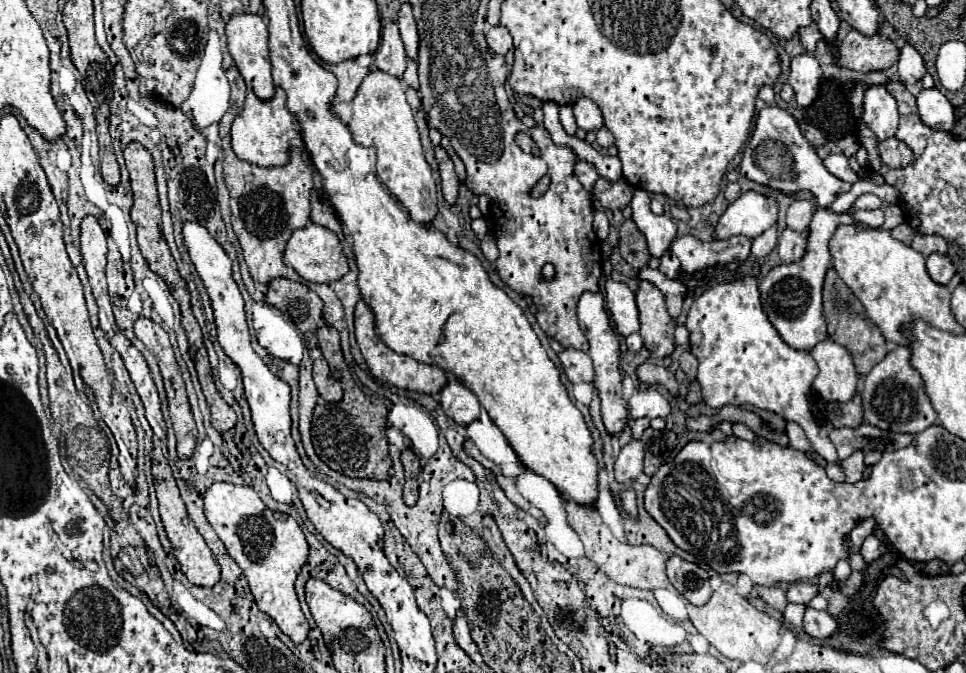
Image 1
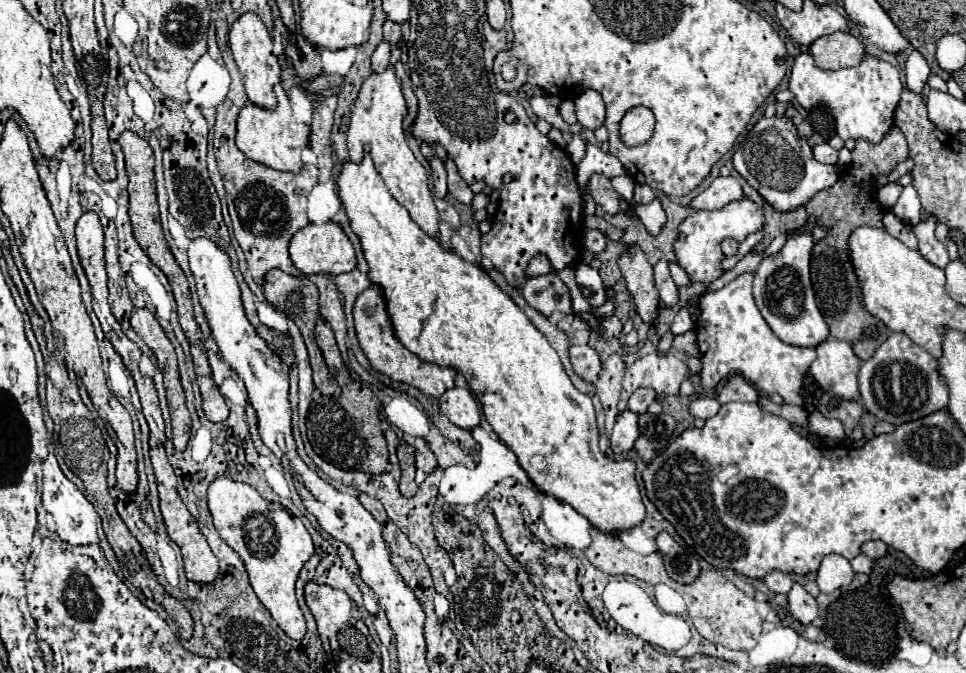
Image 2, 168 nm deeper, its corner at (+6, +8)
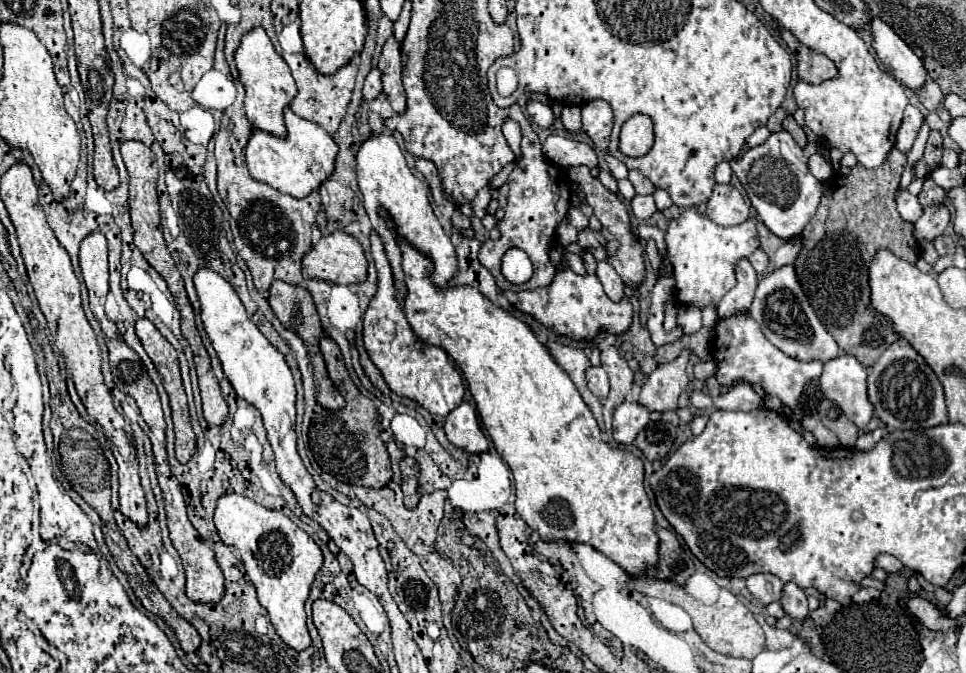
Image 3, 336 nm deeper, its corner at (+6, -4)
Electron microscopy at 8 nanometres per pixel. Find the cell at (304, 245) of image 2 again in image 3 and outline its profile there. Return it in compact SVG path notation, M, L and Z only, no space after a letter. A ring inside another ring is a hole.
M342 230L324 236L312 246L310 252L306 252L306 256L302 256L302 274L310 280L326 280L332 284L348 286L348 284L366 280L366 268L368 264L366 264L362 246Z

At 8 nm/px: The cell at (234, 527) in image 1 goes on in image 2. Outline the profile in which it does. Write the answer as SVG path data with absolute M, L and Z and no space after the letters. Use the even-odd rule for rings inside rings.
M216 478L210 488L208 488L208 506L210 506L210 514L214 518L214 526L220 534L220 538L244 560L248 576L250 576L250 584L256 592L256 596L260 598L260 602L270 610L274 622L294 640L302 640L306 634L306 620L302 616L302 610L296 602L296 578L302 570L302 566L312 558L314 554L314 544L312 538L306 530L306 526L302 524L300 518L292 516L282 504L278 502L268 502L264 500L252 486L244 484L244 482L236 482L230 478Z

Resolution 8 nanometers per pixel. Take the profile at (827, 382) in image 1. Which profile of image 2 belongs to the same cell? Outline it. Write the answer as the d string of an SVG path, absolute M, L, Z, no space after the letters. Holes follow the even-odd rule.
M828 338L816 346L816 354L818 358L810 366L816 382L844 400L858 400L858 370L862 360L854 354L852 346L848 342Z

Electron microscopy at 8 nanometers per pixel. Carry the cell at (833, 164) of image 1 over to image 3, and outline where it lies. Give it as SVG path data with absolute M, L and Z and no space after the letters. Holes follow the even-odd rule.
M814 154L814 156L810 156L808 166L810 166L810 172L812 172L820 182L824 182L824 180L828 180L828 178L834 176L832 164L830 164L828 160L824 160L822 154Z

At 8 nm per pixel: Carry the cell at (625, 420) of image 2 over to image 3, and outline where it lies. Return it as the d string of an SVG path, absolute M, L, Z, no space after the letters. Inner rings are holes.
M624 402L616 408L614 412L614 422L612 422L612 430L614 430L614 440L618 444L632 444L636 434L648 424L648 410L636 402Z

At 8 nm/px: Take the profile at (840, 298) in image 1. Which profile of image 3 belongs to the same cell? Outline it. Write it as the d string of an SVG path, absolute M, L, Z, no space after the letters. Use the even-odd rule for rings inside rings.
M892 148L884 164L874 170L856 164L848 176L826 180L822 202L802 232L804 248L794 262L798 280L824 328L834 336L842 352L858 358L866 368L900 338L894 334L892 322L886 316L880 316L870 304L870 260L878 248L886 248L910 264L918 260L918 244L912 236L914 226L900 218L894 202L894 192L900 184L904 166L906 154Z

